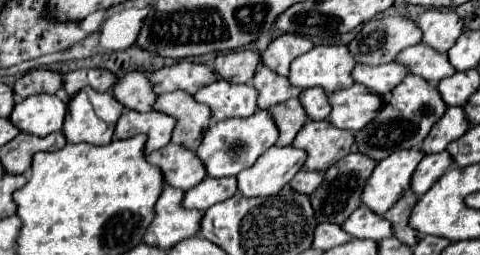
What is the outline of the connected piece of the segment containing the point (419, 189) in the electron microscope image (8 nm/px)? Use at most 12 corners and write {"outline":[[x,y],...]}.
{"outline":[[447,151],[425,155],[411,179],[423,195],[453,165]]}

